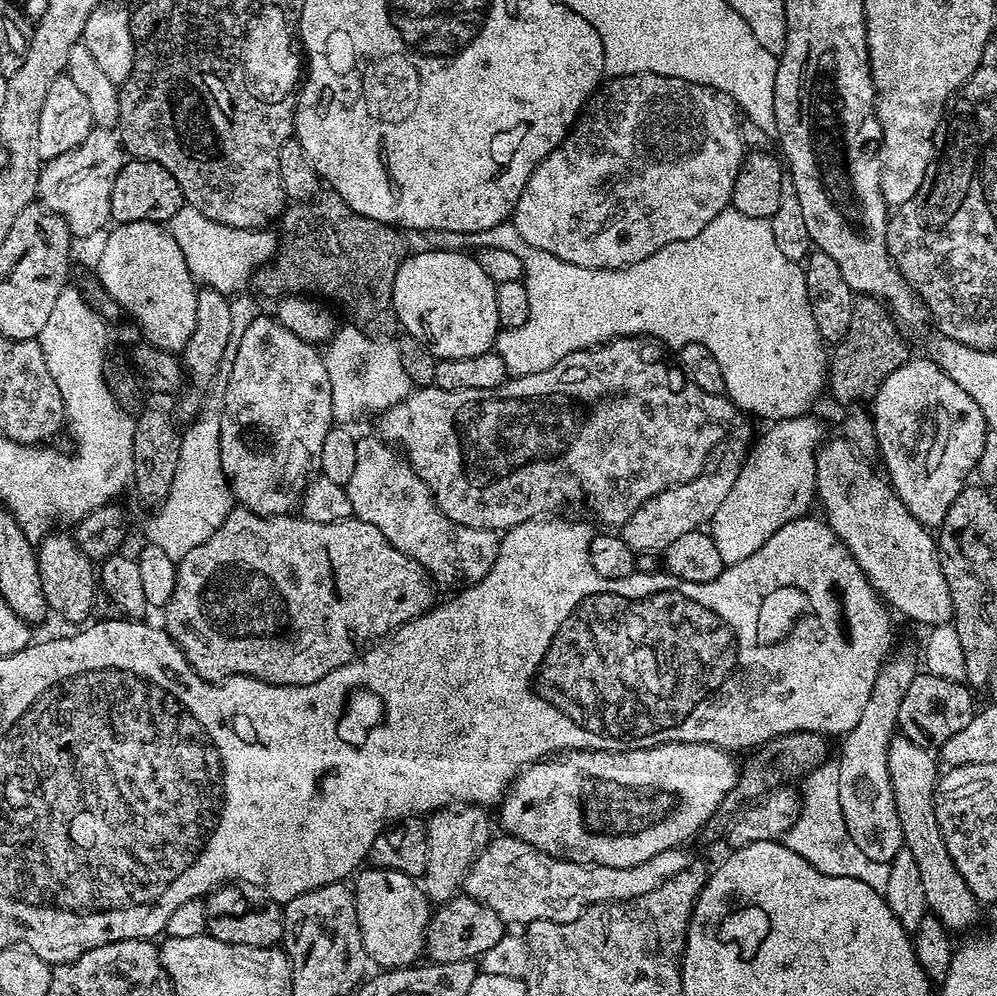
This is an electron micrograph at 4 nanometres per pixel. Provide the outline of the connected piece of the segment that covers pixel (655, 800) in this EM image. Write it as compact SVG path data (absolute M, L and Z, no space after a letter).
M678 742L656 744L652 748L625 748L628 748L625 752L568 750L529 764L512 781L506 796L507 803L512 803L511 835L576 864L636 866L695 837L736 785L738 764L732 761L733 753L712 744Z

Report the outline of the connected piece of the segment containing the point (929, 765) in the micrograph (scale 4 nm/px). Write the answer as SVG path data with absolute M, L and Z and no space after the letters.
M893 735L888 743L888 769L890 786L894 790L894 806L898 810L898 822L902 822L904 845L912 849L922 870L922 886L926 890L928 912L943 922L949 933L957 934L972 924L972 919L979 914L981 905L975 894L966 886L962 874L954 866L934 814L934 794L938 771L938 760L920 744L915 744L908 736Z

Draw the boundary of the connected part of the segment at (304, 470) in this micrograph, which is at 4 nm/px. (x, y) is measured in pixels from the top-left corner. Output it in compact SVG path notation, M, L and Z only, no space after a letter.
M262 314L242 334L234 370L230 370L225 384L228 385L222 391L220 461L233 497L260 516L295 513L301 507L310 477L319 469L322 442L334 427L330 374L326 374L323 355L317 345L291 332L279 319L271 320L268 314Z

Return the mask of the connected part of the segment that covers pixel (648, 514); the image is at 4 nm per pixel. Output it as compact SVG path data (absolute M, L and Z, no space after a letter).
M735 467L714 468L705 470L697 480L662 490L662 494L638 506L638 510L630 514L630 518L618 532L626 542L626 546L630 546L637 554L642 552L660 554L681 534L690 534L711 525L714 514L718 514L718 506L722 506L726 494L730 494L730 486L734 486L737 473Z

